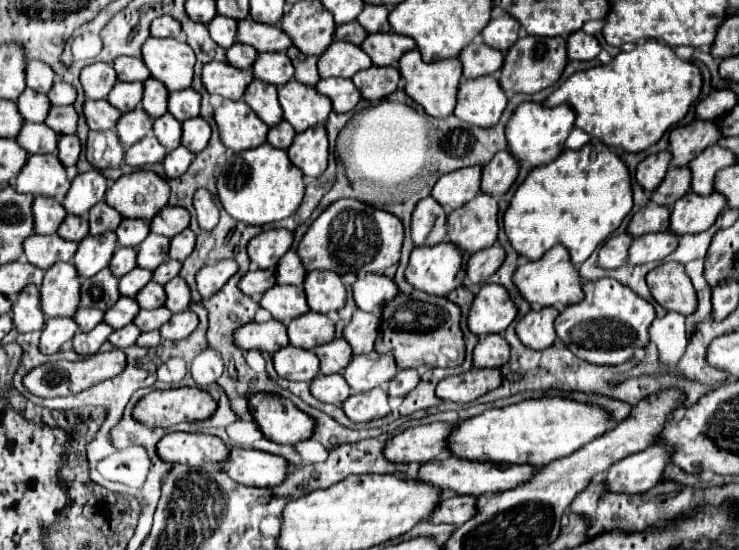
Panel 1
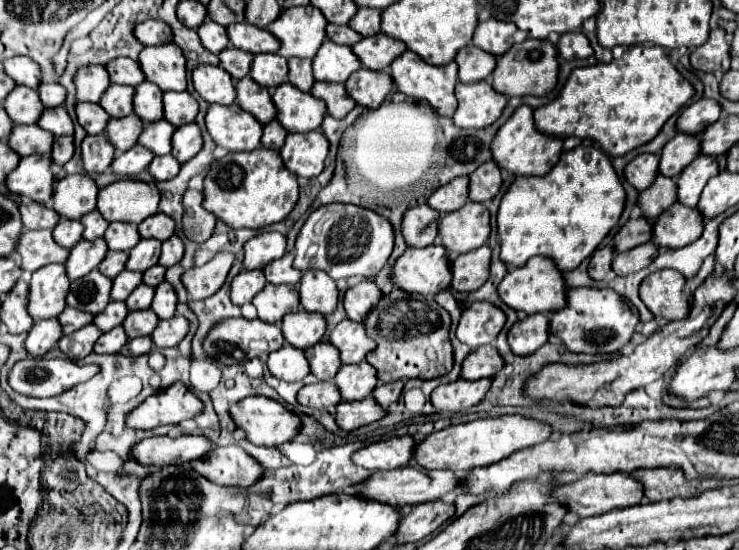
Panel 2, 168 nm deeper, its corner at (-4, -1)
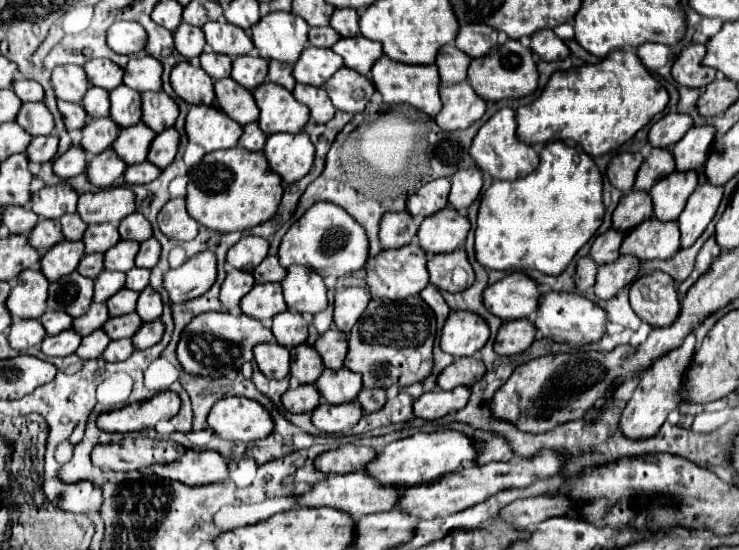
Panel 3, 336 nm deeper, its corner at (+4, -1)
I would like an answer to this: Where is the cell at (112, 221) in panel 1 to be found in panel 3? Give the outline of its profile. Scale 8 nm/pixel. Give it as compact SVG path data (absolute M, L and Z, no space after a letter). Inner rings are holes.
M66 214L66 216L62 216L60 224L62 224L62 236L64 236L64 240L82 240L86 224L80 220L78 214Z

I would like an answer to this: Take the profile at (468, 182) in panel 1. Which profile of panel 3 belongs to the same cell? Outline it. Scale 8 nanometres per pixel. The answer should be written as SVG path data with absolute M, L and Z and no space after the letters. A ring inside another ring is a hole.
M438 178L422 188L418 188L408 200L406 200L406 210L416 218L426 218L438 210L442 210L448 204L448 194L450 194L450 180L448 178Z

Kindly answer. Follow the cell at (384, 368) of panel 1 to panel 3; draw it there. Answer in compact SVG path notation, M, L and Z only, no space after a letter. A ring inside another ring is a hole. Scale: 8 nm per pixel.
M348 368L324 370L314 384L326 402L342 404L356 398L362 388L362 376L350 372Z

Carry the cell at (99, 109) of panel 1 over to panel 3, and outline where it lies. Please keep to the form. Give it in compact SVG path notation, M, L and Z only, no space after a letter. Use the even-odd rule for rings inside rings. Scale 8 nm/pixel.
M56 100L58 104L58 110L62 114L62 120L64 120L64 126L66 130L78 130L86 124L86 112L82 110L80 104L72 104L72 102L62 102L62 100Z

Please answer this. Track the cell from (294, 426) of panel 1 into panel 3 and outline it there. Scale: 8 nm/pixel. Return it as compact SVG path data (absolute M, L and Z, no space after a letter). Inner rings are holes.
M226 396L218 400L210 410L206 422L220 438L240 442L260 440L268 436L274 428L272 418L262 404L250 398L236 396Z

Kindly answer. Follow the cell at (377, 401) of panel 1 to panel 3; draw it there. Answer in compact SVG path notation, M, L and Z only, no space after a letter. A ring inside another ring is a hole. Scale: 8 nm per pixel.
M354 400L350 404L318 404L312 412L312 424L320 430L320 432L346 432L352 426L356 426L356 422L362 416L362 408L360 404Z

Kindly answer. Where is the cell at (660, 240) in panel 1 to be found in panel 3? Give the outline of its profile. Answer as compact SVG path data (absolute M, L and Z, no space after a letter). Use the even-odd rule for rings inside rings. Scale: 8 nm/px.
M622 256L614 264L604 264L598 268L594 292L602 300L614 298L624 286L628 286L638 274L640 262L632 256Z

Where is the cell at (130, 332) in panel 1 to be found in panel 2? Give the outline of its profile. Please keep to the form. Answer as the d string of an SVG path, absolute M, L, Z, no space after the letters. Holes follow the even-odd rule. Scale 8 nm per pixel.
M122 326L118 328L112 328L110 332L104 332L98 342L94 344L94 352L106 352L106 354L116 354L124 348L124 344L128 342L130 338L126 338L126 330Z

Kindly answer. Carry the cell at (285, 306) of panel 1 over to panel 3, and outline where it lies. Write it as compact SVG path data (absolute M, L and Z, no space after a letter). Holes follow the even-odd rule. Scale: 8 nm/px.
M256 284L240 302L240 310L246 316L252 316L268 324L276 314L286 310L280 284Z

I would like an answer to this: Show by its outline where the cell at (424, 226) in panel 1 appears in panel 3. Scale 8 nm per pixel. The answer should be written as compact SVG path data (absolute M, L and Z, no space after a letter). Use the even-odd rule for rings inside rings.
M386 212L380 220L380 244L386 248L402 248L412 242L418 232L418 224L408 212Z

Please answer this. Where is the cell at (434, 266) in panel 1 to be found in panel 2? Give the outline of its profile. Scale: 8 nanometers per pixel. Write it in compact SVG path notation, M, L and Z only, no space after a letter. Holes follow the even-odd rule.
M442 244L408 248L394 266L394 280L406 292L438 294L450 288L450 260Z

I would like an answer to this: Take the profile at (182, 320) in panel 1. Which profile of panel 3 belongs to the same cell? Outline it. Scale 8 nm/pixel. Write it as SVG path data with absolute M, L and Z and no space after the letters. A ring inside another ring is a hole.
M152 320L150 324L144 322L142 328L138 328L138 332L132 336L132 344L138 350L150 348L150 346L154 346L162 338L162 332L164 332L164 326L162 326L160 320Z

